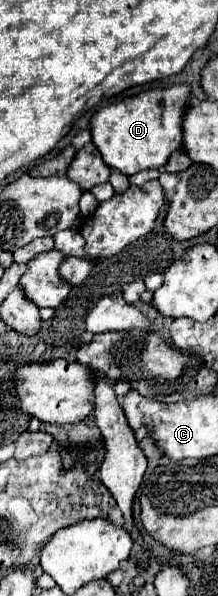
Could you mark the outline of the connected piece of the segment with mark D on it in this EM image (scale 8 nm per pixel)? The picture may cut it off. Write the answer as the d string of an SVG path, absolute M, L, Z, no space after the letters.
M187 84L165 90L155 88L141 96L99 108L91 118L91 136L103 156L103 162L127 176L141 170L163 168L169 156L181 148L181 122L183 112L189 106L189 94Z

